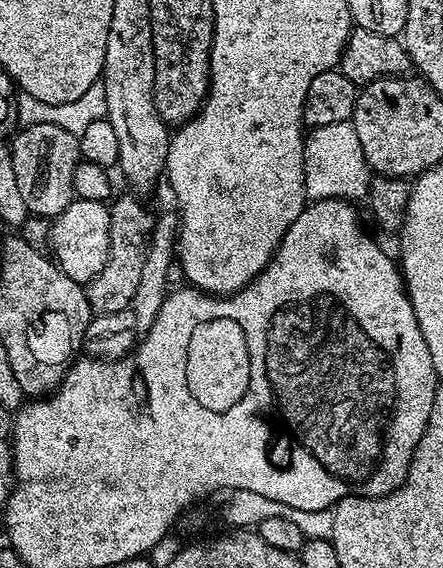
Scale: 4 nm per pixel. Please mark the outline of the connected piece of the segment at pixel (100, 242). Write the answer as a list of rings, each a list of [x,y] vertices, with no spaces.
[[[83,199],[73,200],[60,215],[52,218],[49,230],[49,243],[51,256],[57,266],[82,286],[88,285],[99,271],[107,263],[107,255],[111,247],[111,215],[109,205],[103,201],[92,201]]]

